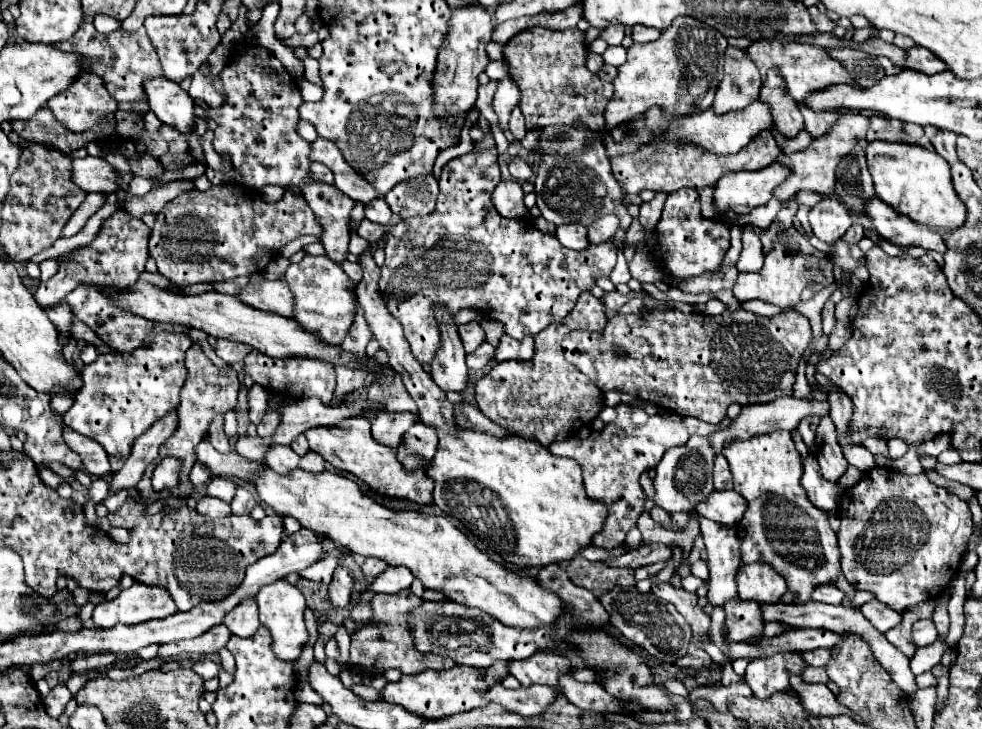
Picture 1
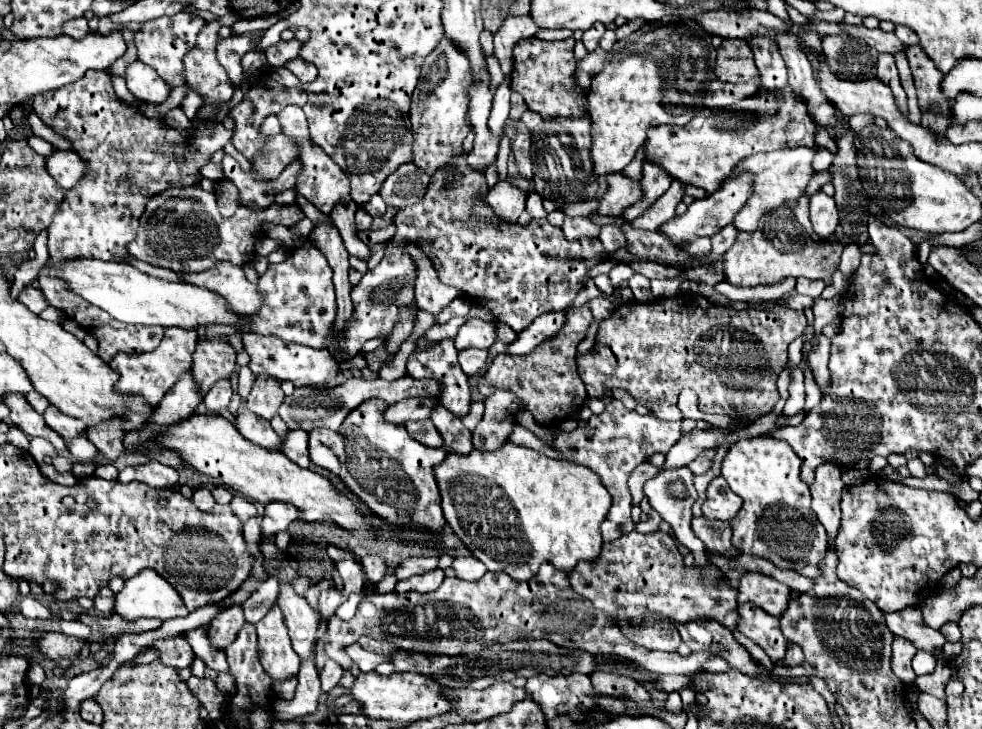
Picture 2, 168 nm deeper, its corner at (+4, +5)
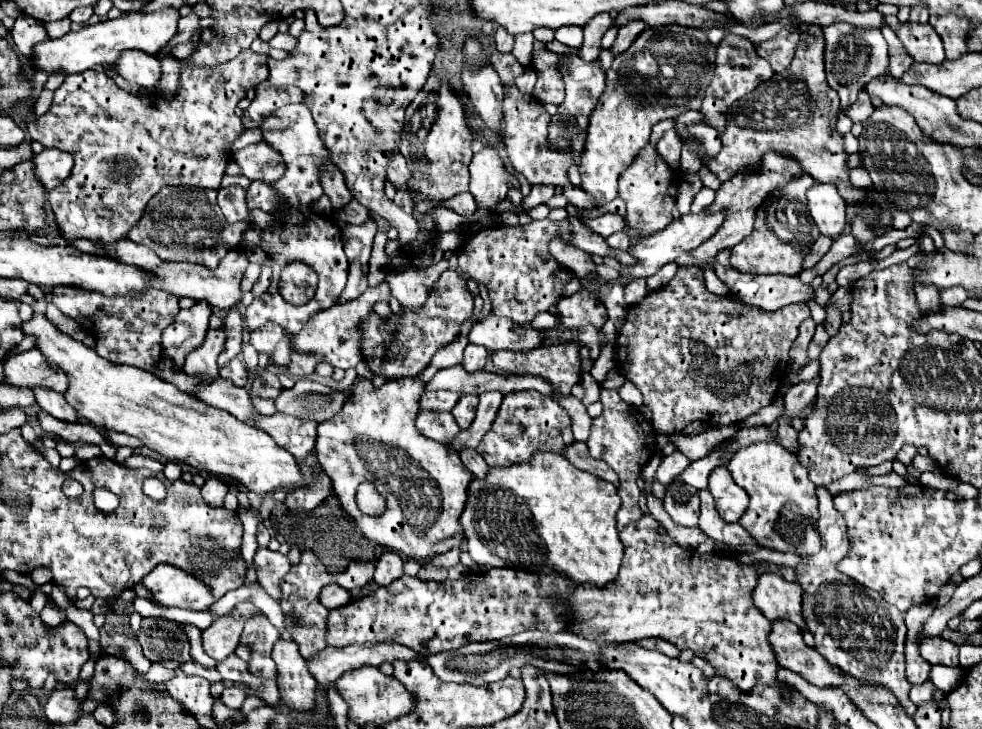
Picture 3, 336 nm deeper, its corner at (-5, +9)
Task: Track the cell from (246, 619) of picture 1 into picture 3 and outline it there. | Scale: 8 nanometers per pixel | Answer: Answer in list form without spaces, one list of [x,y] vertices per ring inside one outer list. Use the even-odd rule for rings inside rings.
[[[234,616],[218,618],[212,626],[208,626],[208,630],[202,632],[206,654],[212,656],[216,662],[232,654],[240,642],[244,624],[246,624],[244,618],[234,618]]]

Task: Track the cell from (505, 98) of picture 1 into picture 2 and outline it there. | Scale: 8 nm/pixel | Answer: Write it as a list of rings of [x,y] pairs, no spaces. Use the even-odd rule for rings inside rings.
[[[503,134],[503,138],[501,138],[501,150],[499,150],[499,156],[497,156],[497,174],[499,174],[499,178],[503,178],[503,180],[507,180],[507,158],[509,158],[509,152],[511,152],[511,148],[509,148],[509,138]]]

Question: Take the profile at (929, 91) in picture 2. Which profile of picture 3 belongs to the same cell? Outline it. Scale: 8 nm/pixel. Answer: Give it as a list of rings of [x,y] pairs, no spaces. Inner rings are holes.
[[[906,22],[896,34],[902,40],[906,52],[914,58],[914,62],[928,62],[936,66],[944,62],[944,46],[930,24]]]

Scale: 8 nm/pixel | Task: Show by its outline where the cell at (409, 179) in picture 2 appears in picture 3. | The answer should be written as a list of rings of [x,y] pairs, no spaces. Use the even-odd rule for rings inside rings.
[[[398,152],[394,154],[390,166],[388,166],[388,180],[396,186],[396,190],[410,190],[408,188],[408,180],[412,178],[412,172],[406,164],[406,158]]]

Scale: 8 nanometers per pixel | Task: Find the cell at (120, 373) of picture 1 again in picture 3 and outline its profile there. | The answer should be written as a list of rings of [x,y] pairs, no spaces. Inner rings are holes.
[[[198,302],[190,310],[180,310],[178,318],[162,334],[162,358],[174,362],[174,372],[184,366],[186,356],[196,350],[208,332],[208,318],[212,310],[206,302]]]

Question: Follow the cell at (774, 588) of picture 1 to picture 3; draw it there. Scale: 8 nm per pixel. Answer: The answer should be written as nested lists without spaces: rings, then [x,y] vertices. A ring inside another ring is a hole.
[[[764,572],[758,578],[758,586],[752,592],[754,606],[768,620],[790,620],[806,630],[802,620],[802,586],[798,582],[788,582],[780,574]]]

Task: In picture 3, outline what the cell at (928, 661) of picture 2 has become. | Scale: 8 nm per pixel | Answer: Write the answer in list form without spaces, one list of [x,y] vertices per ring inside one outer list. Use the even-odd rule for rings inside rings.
[[[932,666],[932,668],[930,668],[930,678],[932,678],[932,682],[936,684],[938,690],[942,690],[942,692],[946,692],[946,694],[952,692],[952,690],[958,686],[960,676],[962,676],[960,668],[950,668],[950,666]]]

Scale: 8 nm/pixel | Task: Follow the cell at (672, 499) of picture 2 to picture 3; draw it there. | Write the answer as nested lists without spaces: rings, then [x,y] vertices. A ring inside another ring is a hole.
[[[674,480],[672,486],[668,486],[668,490],[666,490],[664,508],[676,524],[688,526],[688,528],[698,526],[700,498],[698,498],[698,490],[694,486],[690,486],[682,480]]]

